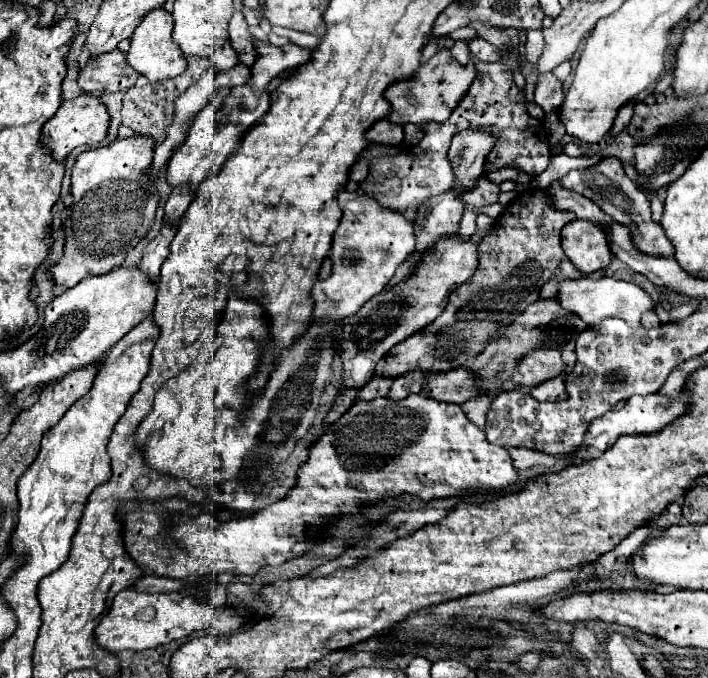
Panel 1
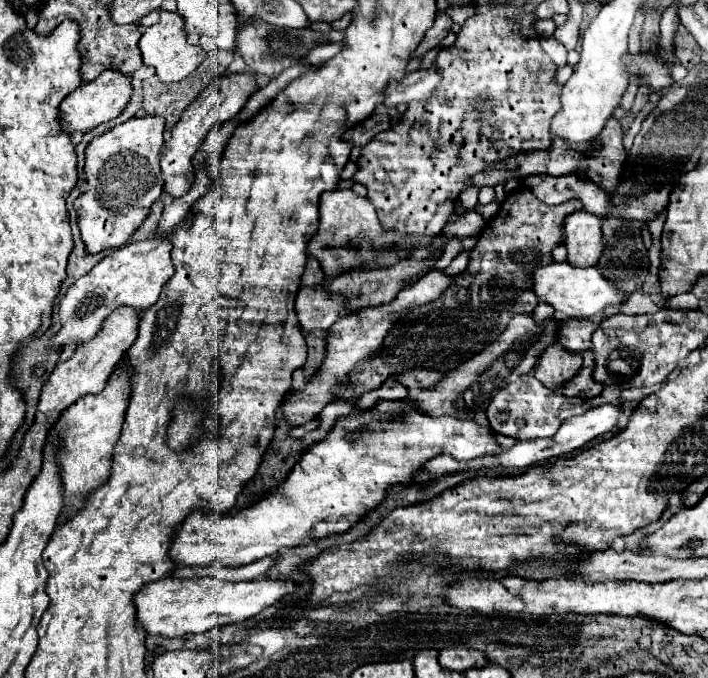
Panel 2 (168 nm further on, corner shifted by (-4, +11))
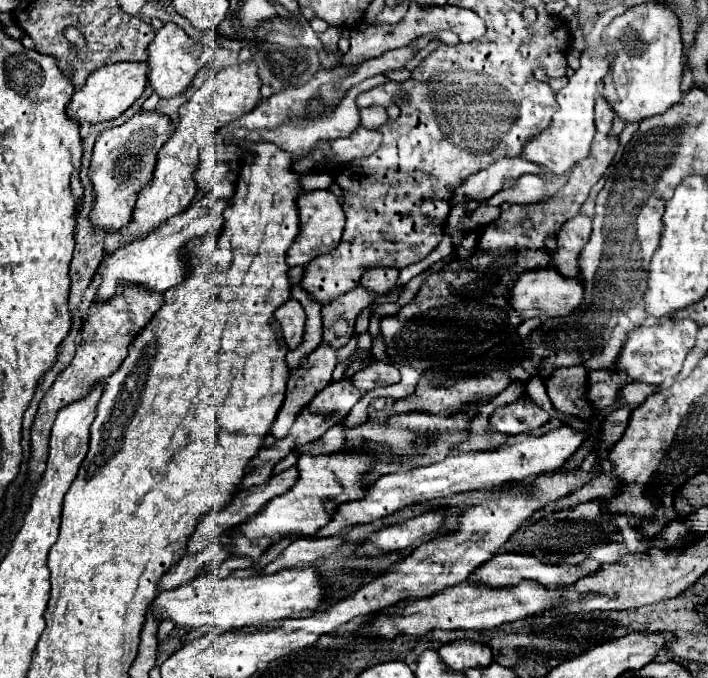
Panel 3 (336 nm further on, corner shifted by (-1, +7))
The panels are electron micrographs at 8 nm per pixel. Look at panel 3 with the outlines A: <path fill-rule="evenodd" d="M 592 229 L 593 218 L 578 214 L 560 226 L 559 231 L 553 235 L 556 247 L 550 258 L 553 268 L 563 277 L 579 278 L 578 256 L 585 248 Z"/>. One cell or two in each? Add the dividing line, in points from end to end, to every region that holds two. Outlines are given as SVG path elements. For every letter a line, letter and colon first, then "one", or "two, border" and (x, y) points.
A: one

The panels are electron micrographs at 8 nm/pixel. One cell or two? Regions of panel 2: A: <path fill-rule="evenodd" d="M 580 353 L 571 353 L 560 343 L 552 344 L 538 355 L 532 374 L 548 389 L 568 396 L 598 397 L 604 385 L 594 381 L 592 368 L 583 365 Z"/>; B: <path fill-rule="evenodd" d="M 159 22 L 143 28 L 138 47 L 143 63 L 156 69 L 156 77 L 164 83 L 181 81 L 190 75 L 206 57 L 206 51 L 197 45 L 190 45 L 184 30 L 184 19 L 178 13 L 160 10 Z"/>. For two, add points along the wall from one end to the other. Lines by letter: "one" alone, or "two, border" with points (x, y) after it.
A: two, border (583, 365), (560, 386), (559, 390)
B: one

